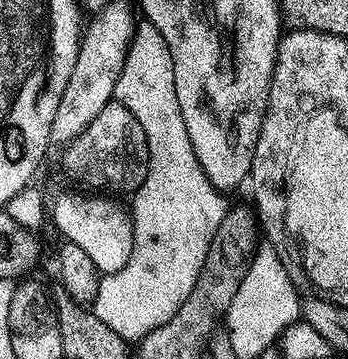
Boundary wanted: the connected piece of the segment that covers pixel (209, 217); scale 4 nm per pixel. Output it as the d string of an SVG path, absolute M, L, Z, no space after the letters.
M145 19L136 24L113 97L135 116L137 123L141 123L141 131L145 131L149 147L149 163L145 183L135 190L135 202L129 205L133 223L133 255L129 255L129 263L125 263L121 271L100 276L93 311L97 319L109 327L109 331L128 343L138 343L142 337L149 335L149 331L161 327L161 323L169 323L177 307L189 299L189 291L193 291L193 283L197 283L197 275L201 275L201 267L213 243L213 235L217 235L221 223L226 219L229 206L223 198L226 196L208 179L201 163L197 163L193 143L189 143L189 131L185 131L185 119L181 119L181 107L177 107L177 87L173 79L173 59L169 55L169 47L165 47L161 31L157 31L157 27Z

